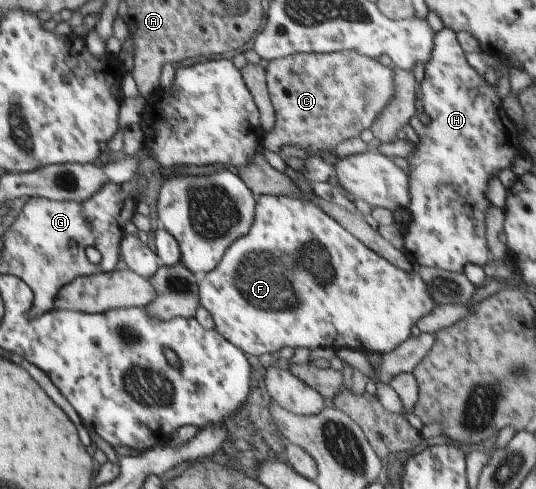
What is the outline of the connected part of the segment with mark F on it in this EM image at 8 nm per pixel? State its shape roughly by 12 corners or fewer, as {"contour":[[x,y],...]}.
{"contour":[[310,199],[258,221],[198,291],[226,341],[390,353],[426,283]]}

